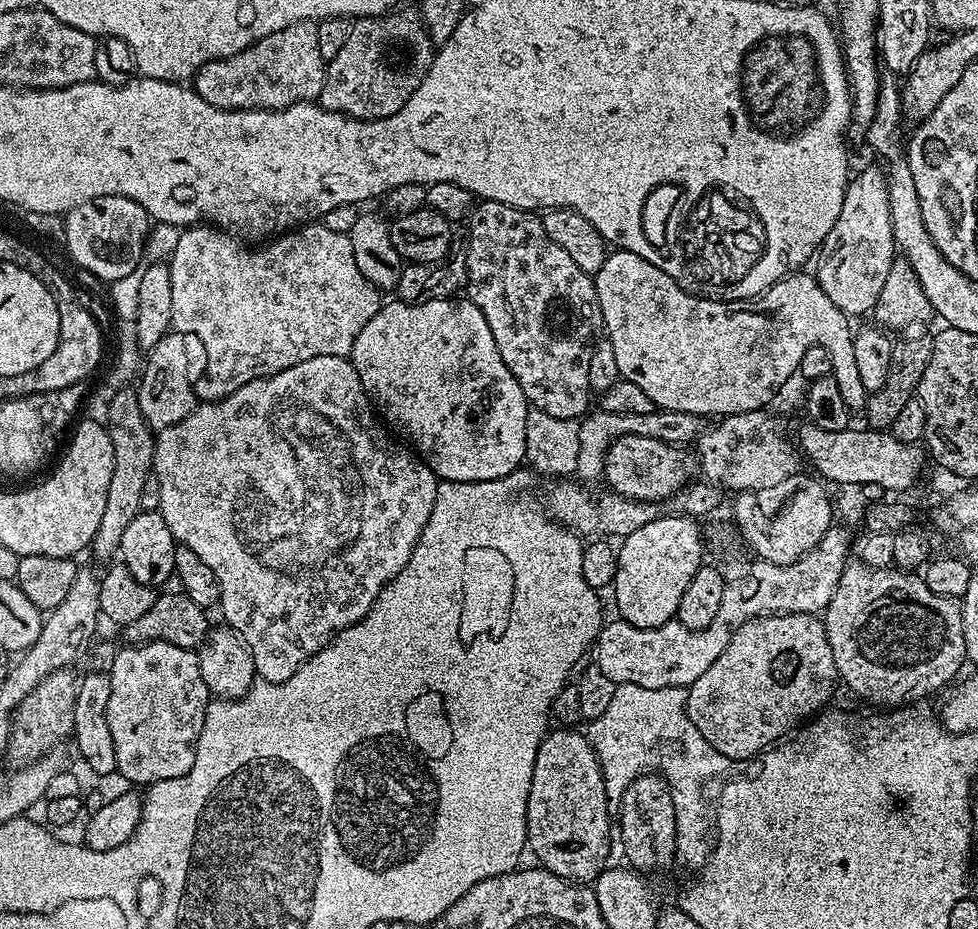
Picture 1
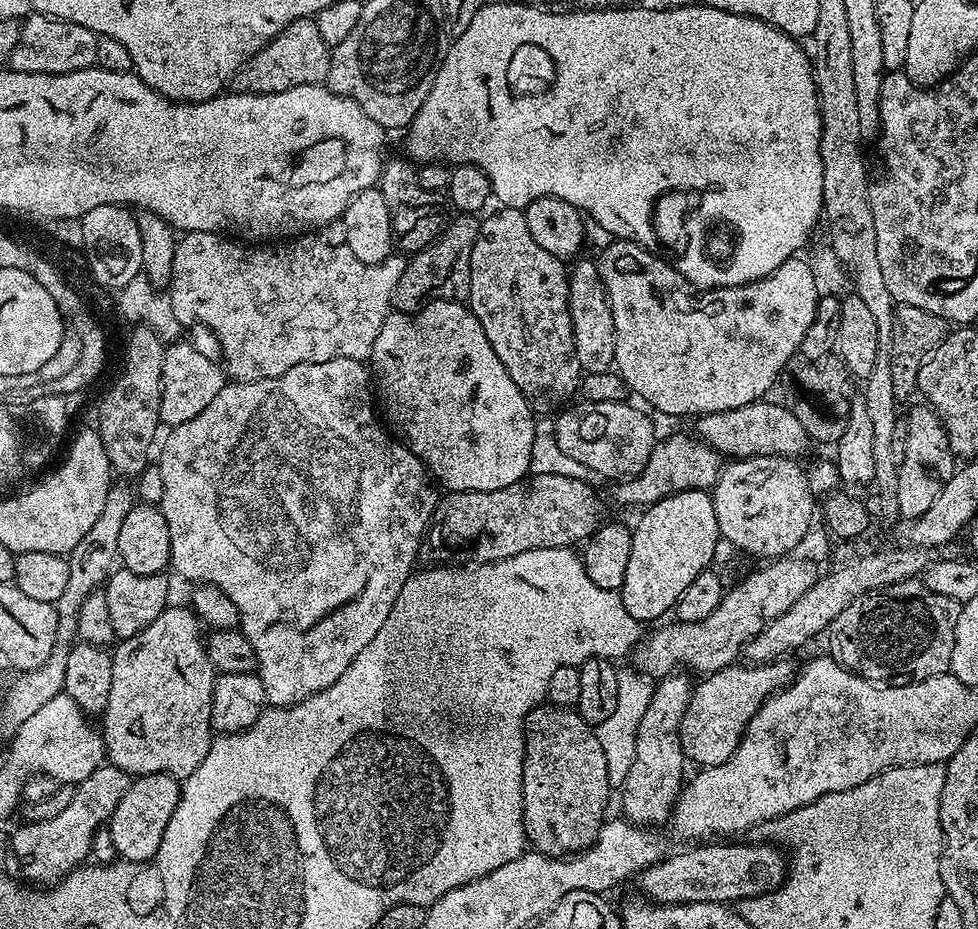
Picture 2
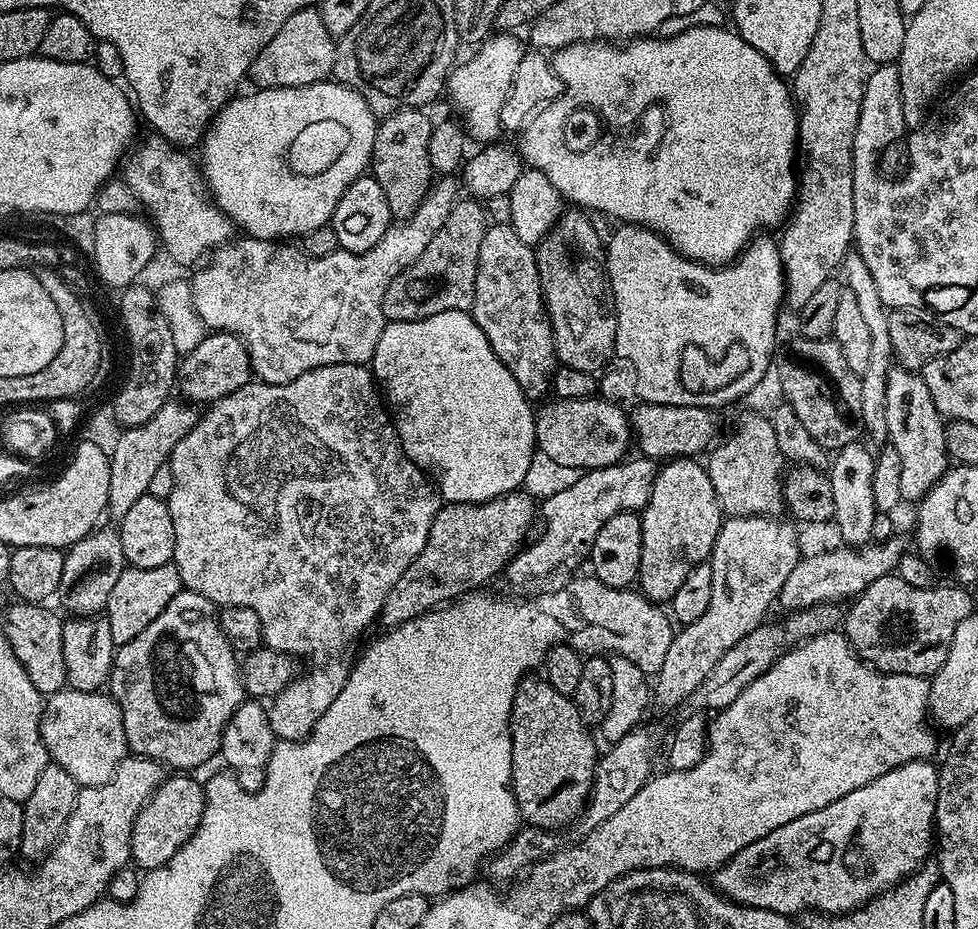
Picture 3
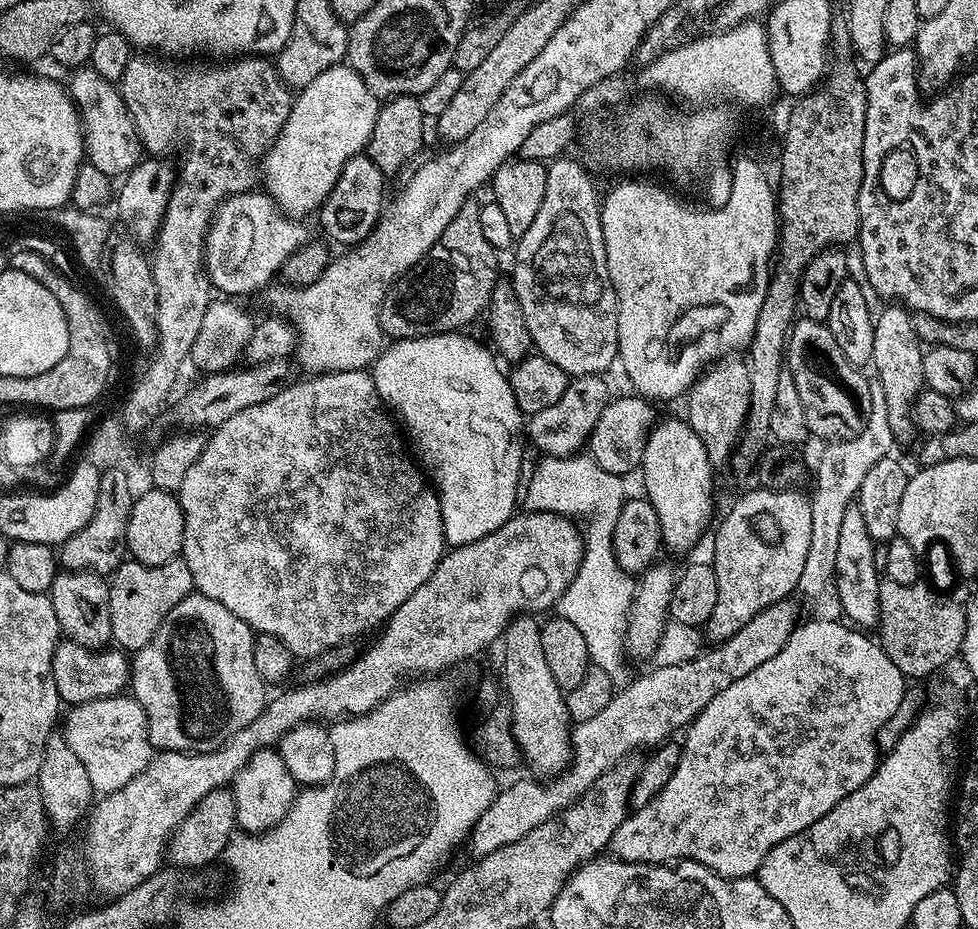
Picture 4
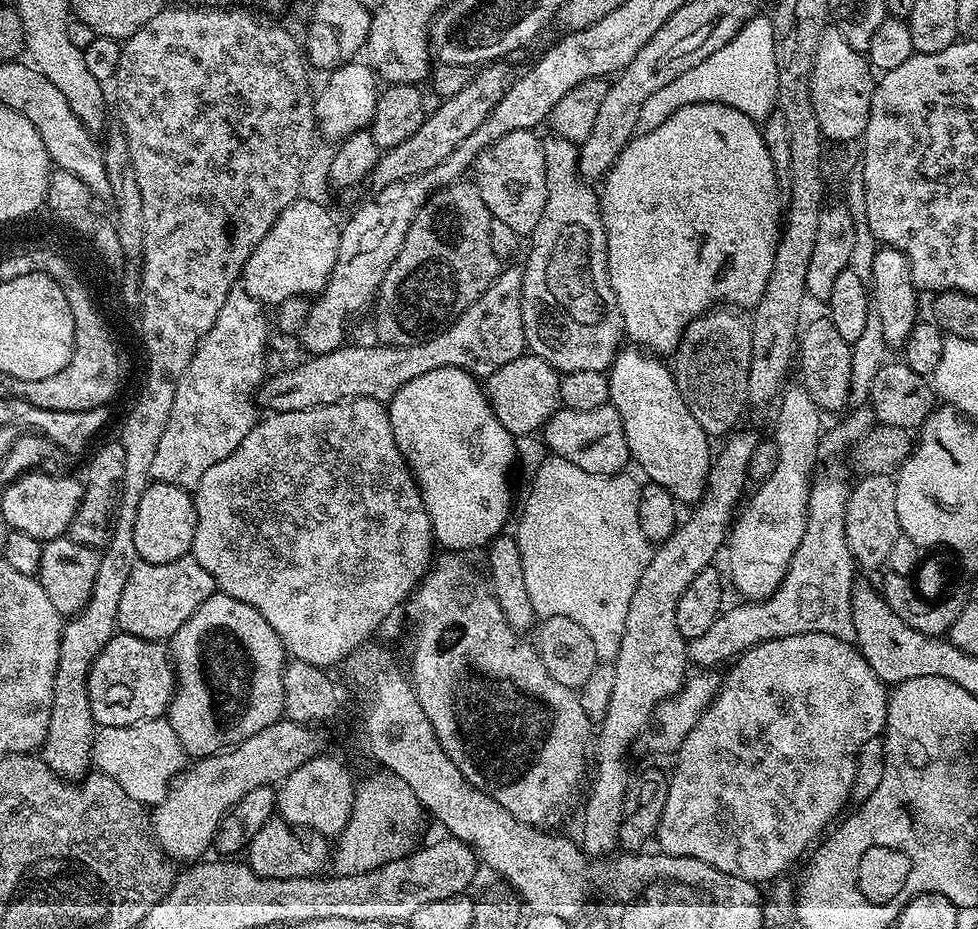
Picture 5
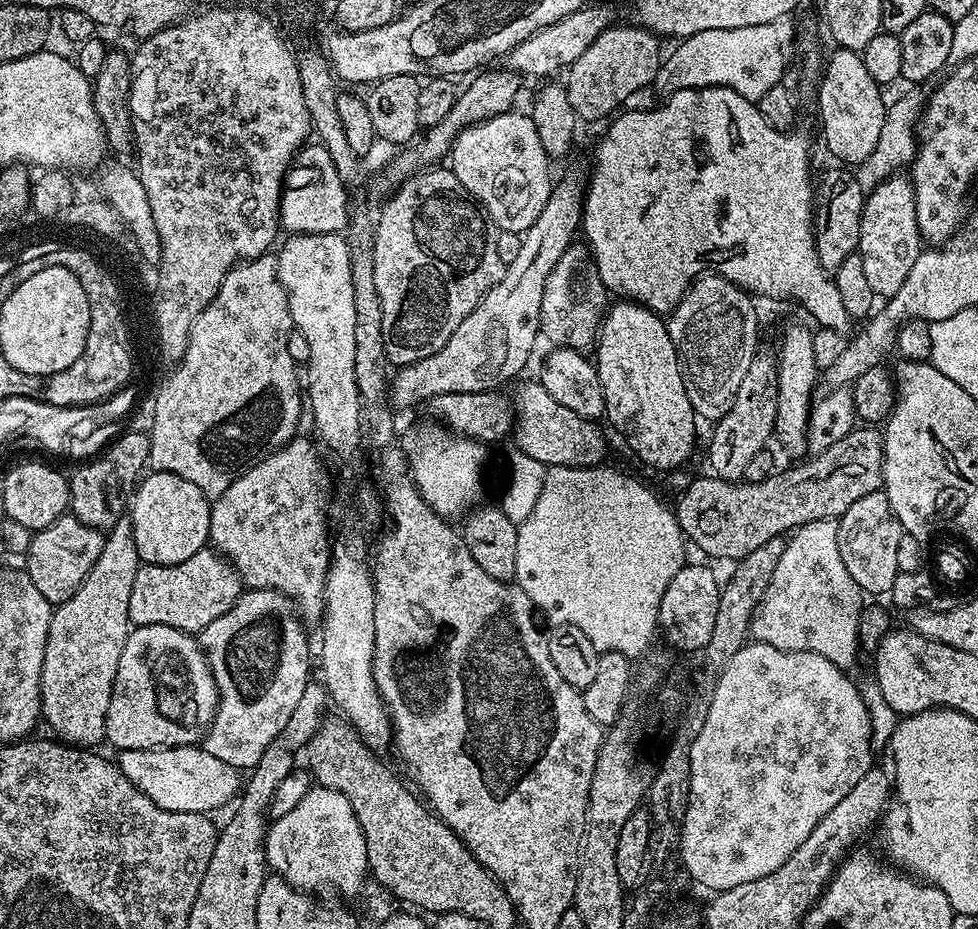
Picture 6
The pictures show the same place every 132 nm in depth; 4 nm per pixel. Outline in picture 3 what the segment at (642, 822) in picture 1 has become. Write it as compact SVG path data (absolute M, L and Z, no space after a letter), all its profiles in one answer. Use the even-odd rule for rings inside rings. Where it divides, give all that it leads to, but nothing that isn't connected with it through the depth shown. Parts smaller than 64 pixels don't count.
M729 516L721 523L720 533L712 547L710 563L714 574L714 591L710 598L710 607L706 614L698 618L698 622L690 622L683 625L673 635L670 642L670 650L666 650L666 659L663 660L659 672L654 676L654 700L664 708L677 708L683 705L702 682L706 682L706 674L714 670L718 658L734 646L750 630L754 630L759 624L765 623L768 607L777 603L782 586L802 557L802 550L796 545L796 532L784 521L784 518L771 518L765 516Z

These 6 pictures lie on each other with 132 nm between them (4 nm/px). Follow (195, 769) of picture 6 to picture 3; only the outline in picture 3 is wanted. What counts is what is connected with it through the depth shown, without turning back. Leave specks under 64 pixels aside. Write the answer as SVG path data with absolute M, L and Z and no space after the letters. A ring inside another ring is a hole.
M65 686L51 693L43 701L40 732L51 763L62 766L85 788L110 782L118 770L118 762L130 752L122 726L122 710L118 702L103 691L83 692Z

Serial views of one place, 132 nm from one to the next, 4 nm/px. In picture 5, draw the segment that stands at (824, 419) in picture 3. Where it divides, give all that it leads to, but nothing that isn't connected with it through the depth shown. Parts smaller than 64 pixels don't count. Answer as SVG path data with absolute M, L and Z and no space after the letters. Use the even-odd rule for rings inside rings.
M821 318L803 325L798 336L798 366L799 362L799 379L821 410L836 412L844 403L849 403L852 394L852 345L842 338L842 334L838 334L832 320Z

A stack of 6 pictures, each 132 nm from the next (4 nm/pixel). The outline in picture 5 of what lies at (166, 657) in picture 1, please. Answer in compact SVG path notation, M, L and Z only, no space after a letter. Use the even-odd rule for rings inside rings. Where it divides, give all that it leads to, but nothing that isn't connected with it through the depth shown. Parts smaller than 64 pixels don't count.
M219 590L213 592L210 598L206 598L206 602L202 602L202 606L198 606L198 610L194 610L194 614L190 614L190 618L186 618L186 622L182 622L182 626L178 626L170 641L170 659L172 670L176 673L176 690L172 694L172 701L168 703L166 719L189 757L215 756L216 753L232 748L235 744L241 744L246 738L258 734L258 730L266 730L266 726L276 724L284 716L282 678L286 663L286 649L278 634L274 634L274 626L270 626L270 622L266 622L266 618L262 618L262 614L254 610L254 606L246 606L246 602L238 602L238 598L230 598L225 592Z

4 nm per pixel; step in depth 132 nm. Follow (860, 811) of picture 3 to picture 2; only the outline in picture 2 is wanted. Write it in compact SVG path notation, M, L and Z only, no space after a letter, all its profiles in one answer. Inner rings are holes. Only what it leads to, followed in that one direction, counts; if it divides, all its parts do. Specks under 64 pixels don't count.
M700 842L689 847L689 852L665 855L660 863L639 873L641 890L649 901L657 904L728 904L773 892L783 884L786 856L781 849L767 842L732 843L736 842Z

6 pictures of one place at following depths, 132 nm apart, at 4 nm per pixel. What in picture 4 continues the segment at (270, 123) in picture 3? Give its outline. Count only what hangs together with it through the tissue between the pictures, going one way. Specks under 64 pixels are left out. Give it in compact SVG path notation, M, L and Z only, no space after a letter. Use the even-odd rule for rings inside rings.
M344 62L318 74L312 84L299 89L282 130L262 157L263 191L272 197L285 216L305 218L319 209L330 190L334 190L334 182L338 182L342 166L346 166L350 158L361 155L367 149L377 111L377 96L368 89L366 82L362 82L360 75Z

